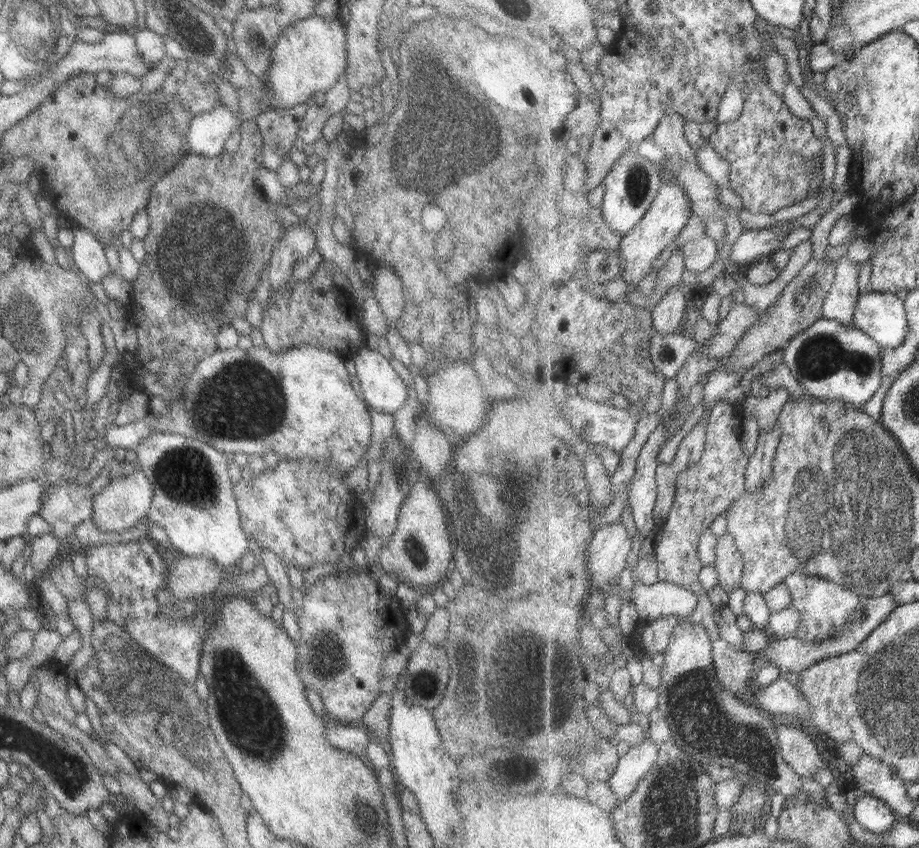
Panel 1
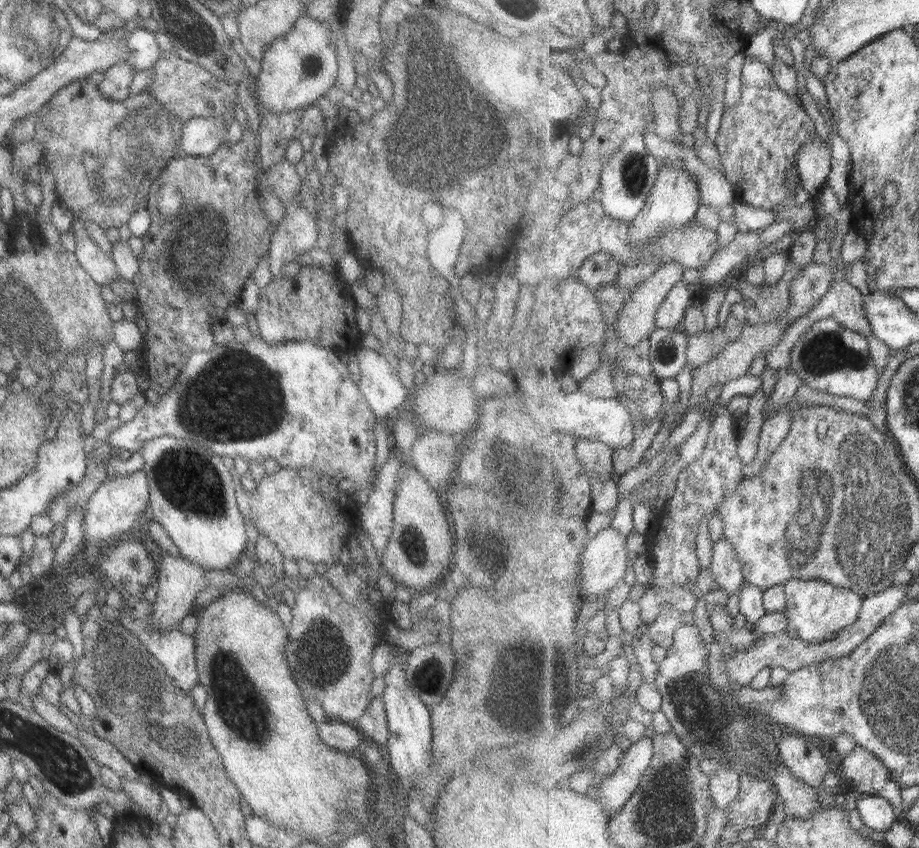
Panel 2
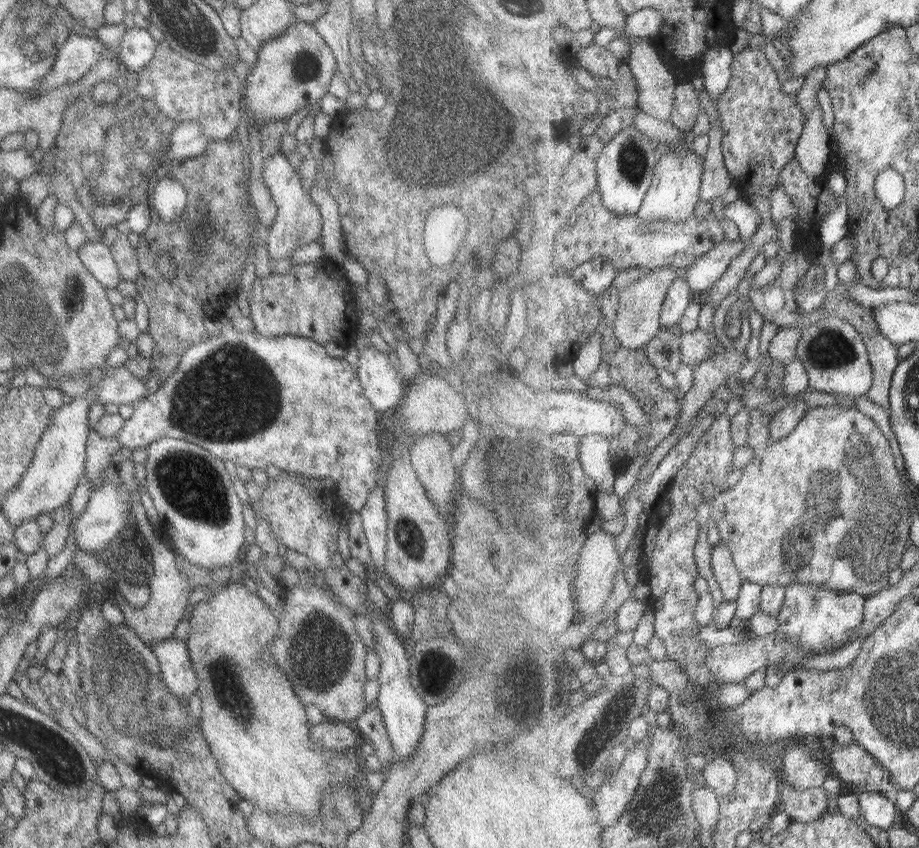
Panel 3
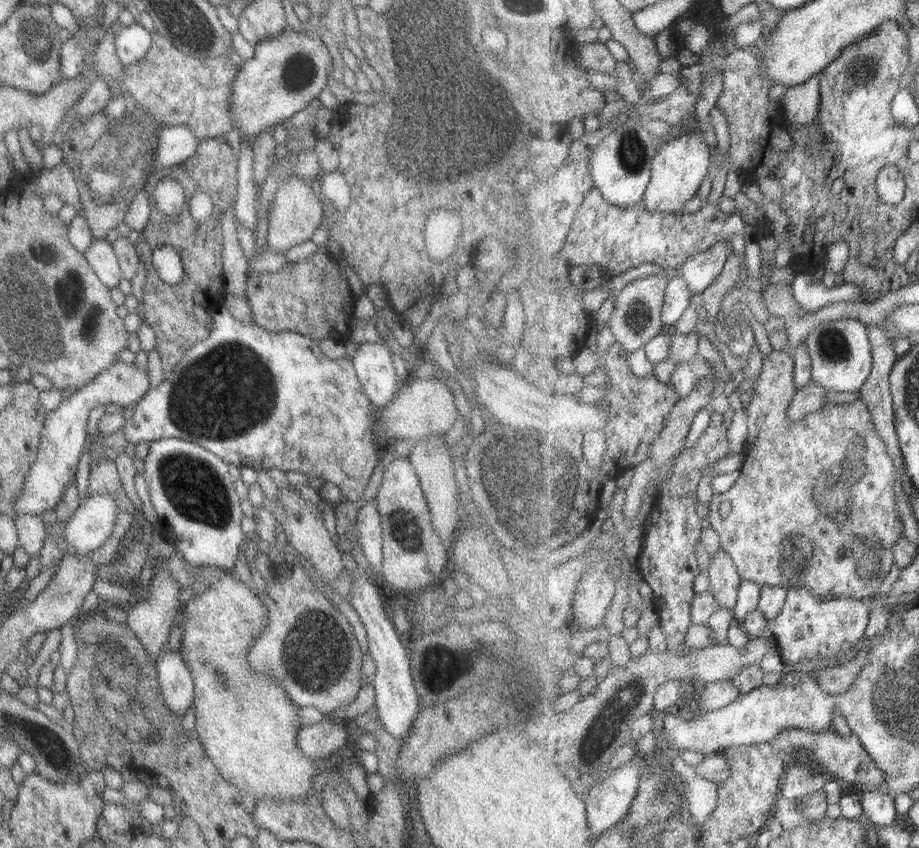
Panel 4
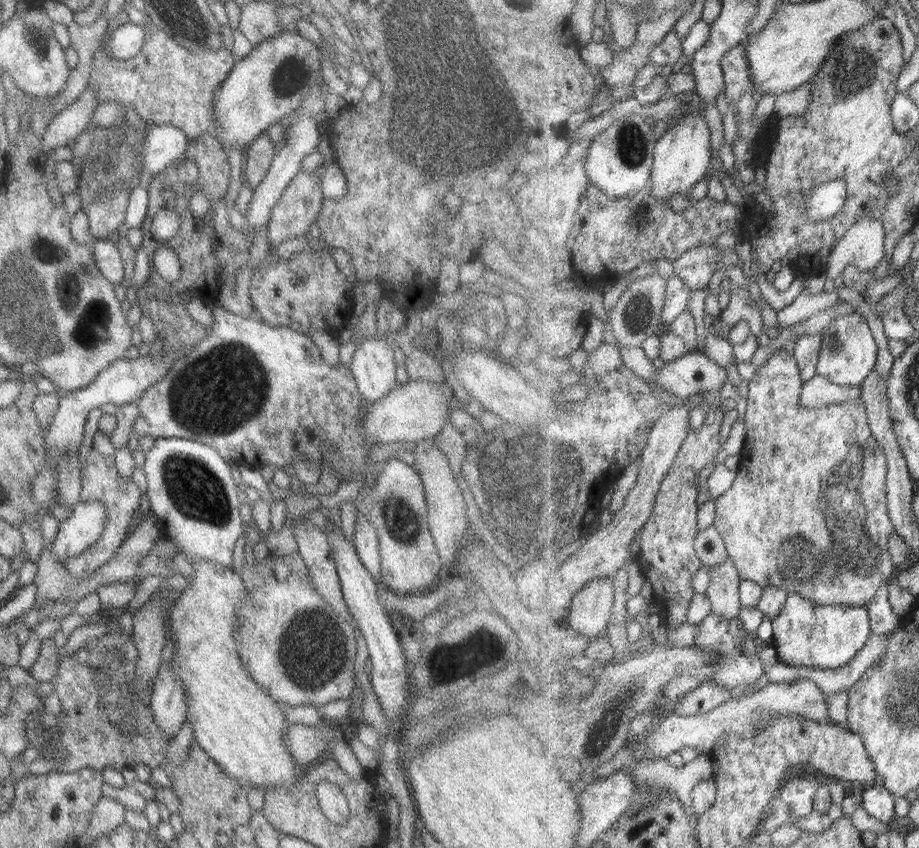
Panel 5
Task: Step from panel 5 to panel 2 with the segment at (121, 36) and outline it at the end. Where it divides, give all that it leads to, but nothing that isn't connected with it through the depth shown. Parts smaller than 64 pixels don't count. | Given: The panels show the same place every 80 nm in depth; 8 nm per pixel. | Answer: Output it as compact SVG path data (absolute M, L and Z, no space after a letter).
M135 28L127 32L125 40L129 49L127 64L134 71L147 70L157 62L160 49L155 36L146 28Z

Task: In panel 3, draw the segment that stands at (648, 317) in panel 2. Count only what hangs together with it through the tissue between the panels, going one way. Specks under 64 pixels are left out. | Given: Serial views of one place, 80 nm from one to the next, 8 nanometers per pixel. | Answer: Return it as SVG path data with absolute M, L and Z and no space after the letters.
M661 267L652 269L649 275L619 291L618 309L611 328L620 345L629 350L641 350L662 330L661 313L669 289L678 279L677 268Z

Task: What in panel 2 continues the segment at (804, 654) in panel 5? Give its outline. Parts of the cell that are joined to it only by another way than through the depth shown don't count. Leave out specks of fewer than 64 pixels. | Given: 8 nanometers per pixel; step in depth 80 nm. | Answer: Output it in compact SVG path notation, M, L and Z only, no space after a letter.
M791 579L785 583L788 598L788 636L811 644L836 639L845 627L860 619L864 596L854 590L838 587L824 580Z

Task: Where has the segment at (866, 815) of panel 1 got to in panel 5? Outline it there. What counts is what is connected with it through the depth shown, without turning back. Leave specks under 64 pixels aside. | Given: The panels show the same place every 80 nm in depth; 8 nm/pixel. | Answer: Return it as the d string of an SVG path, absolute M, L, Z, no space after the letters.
M878 778L875 785L869 785L862 793L862 808L879 822L889 824L895 820L895 796Z

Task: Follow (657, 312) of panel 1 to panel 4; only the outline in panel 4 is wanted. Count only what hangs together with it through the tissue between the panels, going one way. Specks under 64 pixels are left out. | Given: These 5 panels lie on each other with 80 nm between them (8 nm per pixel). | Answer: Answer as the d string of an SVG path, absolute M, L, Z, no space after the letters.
M679 276L673 277L668 282L664 307L662 310L662 321L666 328L672 328L675 322L685 314L685 310L692 306L694 292L689 288L687 281Z

